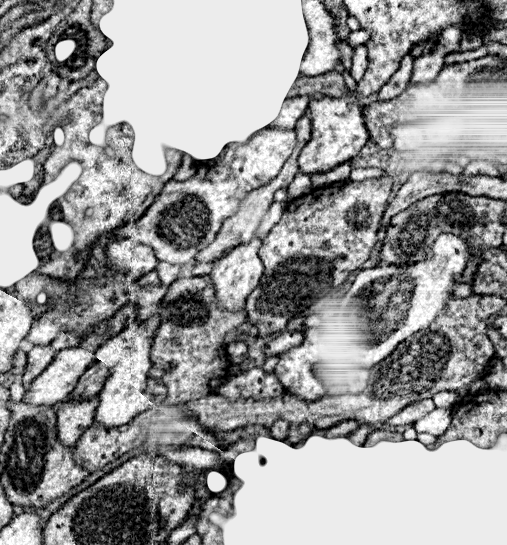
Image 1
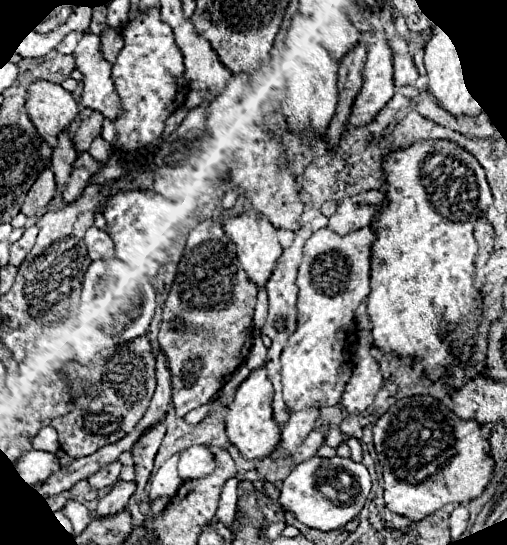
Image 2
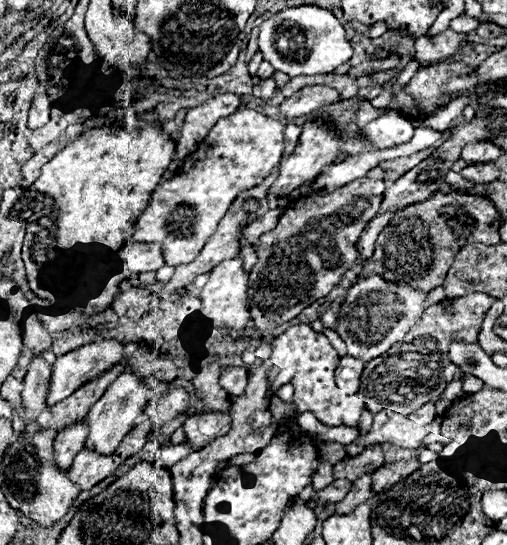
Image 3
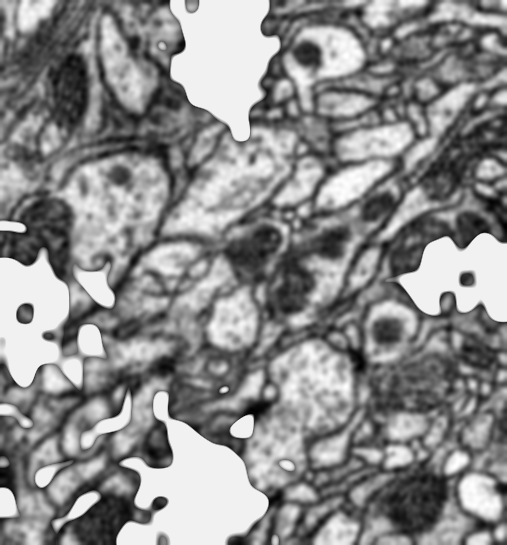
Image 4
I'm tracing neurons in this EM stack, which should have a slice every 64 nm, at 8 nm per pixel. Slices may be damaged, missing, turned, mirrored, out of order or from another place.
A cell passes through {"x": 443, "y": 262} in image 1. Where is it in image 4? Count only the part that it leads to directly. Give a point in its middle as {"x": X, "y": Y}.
{"x": 389, "y": 328}

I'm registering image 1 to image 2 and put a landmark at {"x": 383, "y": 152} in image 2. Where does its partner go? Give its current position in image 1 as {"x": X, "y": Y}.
{"x": 76, "y": 295}

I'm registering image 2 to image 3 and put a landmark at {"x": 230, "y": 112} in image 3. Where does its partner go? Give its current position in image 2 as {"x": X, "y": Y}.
{"x": 348, "y": 391}

